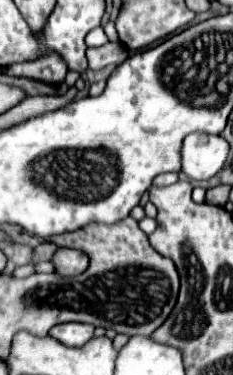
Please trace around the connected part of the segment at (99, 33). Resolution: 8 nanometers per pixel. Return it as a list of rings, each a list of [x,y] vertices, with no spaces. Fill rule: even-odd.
[[[94,28],[94,30],[86,36],[86,44],[88,44],[88,46],[104,46],[106,42],[108,42],[108,38],[106,38],[106,34],[104,34],[102,28]]]

